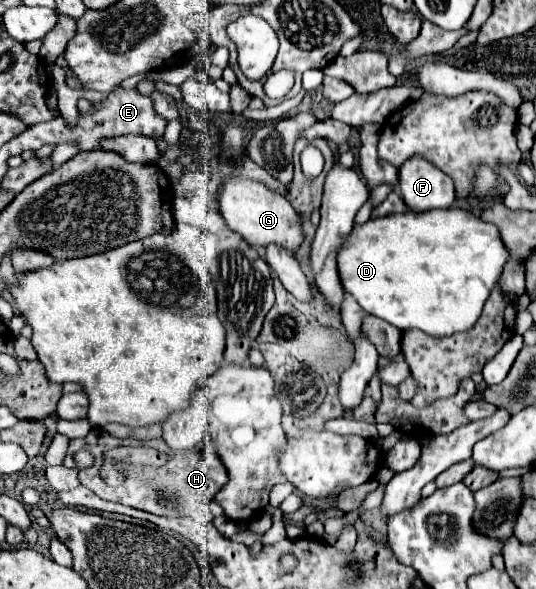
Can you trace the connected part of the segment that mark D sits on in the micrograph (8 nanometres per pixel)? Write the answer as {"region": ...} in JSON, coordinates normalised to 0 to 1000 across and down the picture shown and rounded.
{"region":[[[862,353],[799,357],[784,363],[754,360],[687,374],[646,401],[631,428],[631,462],[638,486],[687,533],[728,547],[743,560],[780,557],[810,574],[854,567],[884,553],[944,445],[948,424],[937,418],[929,387],[922,380],[899,377],[899,370]]]}

